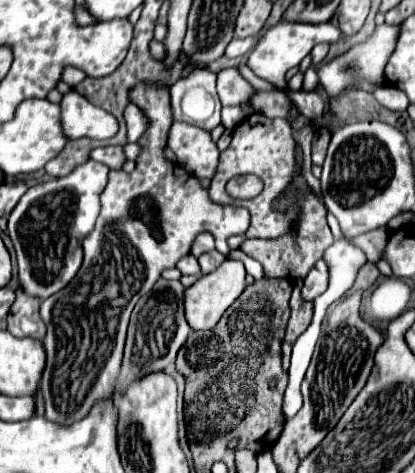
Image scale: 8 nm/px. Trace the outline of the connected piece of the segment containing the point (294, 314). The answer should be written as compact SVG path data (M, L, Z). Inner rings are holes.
M297 281L297 285L293 289L293 295L291 295L291 317L289 317L285 339L283 339L283 369L285 371L289 369L289 357L291 357L293 343L309 327L311 315L313 315L313 303L303 301L299 297L299 289L301 289L301 283Z

